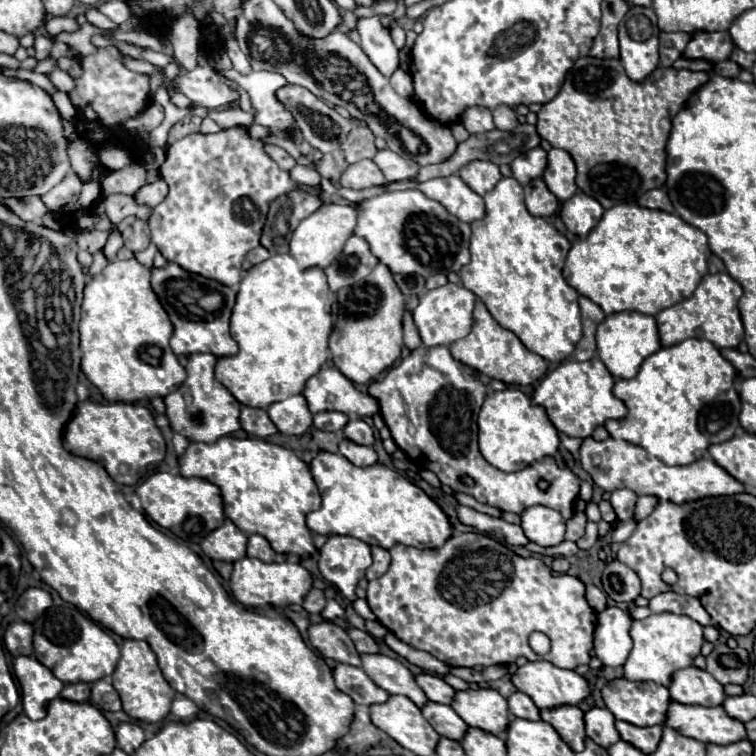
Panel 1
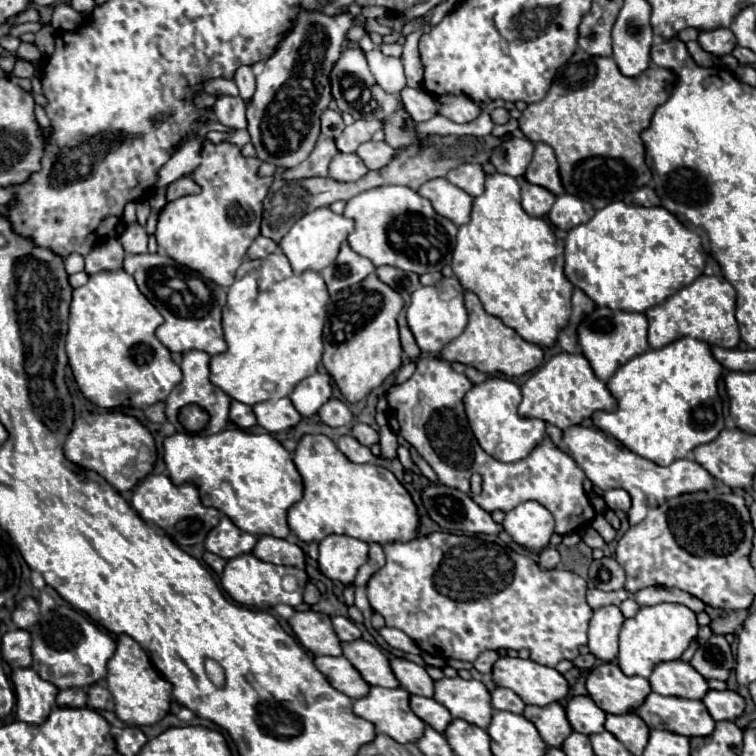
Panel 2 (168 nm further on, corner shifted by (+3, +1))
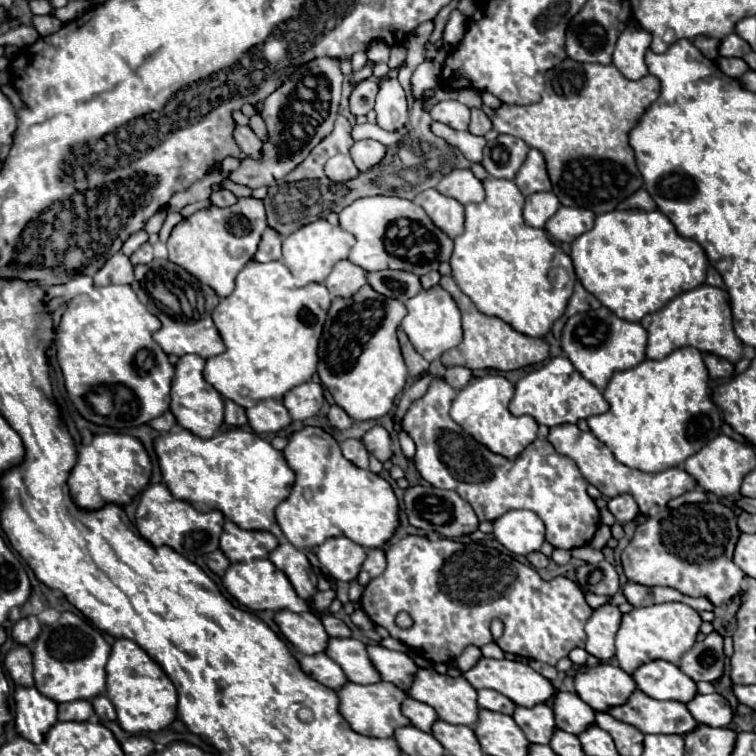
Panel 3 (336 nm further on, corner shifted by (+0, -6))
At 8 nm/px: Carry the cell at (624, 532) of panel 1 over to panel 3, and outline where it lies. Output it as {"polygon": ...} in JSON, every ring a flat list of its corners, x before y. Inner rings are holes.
{"polygon":[[557,425,557,427,551,427,549,429,549,441,553,443,553,447,561,453,561,455,567,455,571,457,577,467,581,469,583,477,595,485,605,497,617,497,617,495,623,495,623,493,629,493,635,497,637,505,639,505,639,511,643,515,649,513,649,509,654,506,664,507,671,499,687,493,687,491,693,491,697,485,695,485,695,479,685,471,685,469,667,469,667,471,661,471,661,473,643,473,639,469,633,469,633,467,627,467,623,463,619,463,615,459,615,455,611,453,611,449,599,441,591,431,583,433,579,431,577,425]]}

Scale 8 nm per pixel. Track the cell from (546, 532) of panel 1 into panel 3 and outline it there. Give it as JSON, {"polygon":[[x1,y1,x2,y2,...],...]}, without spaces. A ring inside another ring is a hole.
{"polygon":[[515,509,493,523,493,535,511,553,529,555,545,543,545,525,537,513]]}

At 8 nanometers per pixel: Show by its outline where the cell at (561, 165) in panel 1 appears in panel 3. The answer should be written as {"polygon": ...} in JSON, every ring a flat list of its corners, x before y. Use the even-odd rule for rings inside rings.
{"polygon":[[537,149,529,151,527,161,523,163,523,167,515,177,515,183,525,197,539,191,551,191,551,181,547,177,547,165,543,153,539,153]]}

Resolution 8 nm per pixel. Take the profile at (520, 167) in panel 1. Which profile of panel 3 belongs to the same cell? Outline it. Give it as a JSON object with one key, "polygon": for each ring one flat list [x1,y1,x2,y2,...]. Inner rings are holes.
{"polygon":[[499,135,495,141,487,141,481,165,491,177,515,179,515,173,521,169,527,153,529,147,525,141,511,135]]}

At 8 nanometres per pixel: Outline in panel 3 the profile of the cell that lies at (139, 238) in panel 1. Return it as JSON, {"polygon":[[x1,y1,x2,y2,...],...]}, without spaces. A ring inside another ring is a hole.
{"polygon":[[143,243,133,255,131,255,131,263,139,265,139,263,151,263,153,261,153,247,151,243]]}

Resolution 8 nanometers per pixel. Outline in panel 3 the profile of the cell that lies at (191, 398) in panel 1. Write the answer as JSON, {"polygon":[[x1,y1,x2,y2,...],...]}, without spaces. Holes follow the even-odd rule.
{"polygon":[[183,355,175,365,175,377,171,385,171,413,183,429,191,429,197,437,213,437,223,425,223,397,203,379,205,359,199,355]]}

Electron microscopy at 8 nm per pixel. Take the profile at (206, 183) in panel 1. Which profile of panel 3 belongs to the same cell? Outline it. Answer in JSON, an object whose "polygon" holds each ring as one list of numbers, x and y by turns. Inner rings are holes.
{"polygon":[[239,197,231,207,207,207,173,227,167,241,169,261,177,263,201,283,209,285,219,297,227,297,235,289,237,273,247,261,253,259,265,229,267,221,263,199]]}

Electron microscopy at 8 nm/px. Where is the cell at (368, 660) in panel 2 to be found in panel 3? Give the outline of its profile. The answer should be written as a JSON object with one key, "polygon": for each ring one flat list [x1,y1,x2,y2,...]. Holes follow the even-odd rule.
{"polygon":[[329,639,327,651,325,651,335,663,341,665,347,679,351,683,359,685,373,685,379,683,381,677,377,669,373,667,367,647,357,639]]}

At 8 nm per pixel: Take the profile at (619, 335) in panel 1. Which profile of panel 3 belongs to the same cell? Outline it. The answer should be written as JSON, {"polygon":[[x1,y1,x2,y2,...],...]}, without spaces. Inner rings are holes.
{"polygon":[[599,307,595,311,577,313,567,321,561,337,561,347,577,371,599,391,603,391,615,371,631,369,645,359,647,331,641,327,641,323,623,321,615,317,615,313,611,313,607,307]]}

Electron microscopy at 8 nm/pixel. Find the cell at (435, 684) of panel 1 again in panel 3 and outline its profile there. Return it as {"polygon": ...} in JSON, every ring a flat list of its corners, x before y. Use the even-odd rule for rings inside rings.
{"polygon":[[369,645,367,651,383,681,399,685,399,689,403,689,403,691,411,689,419,667,413,663,413,659,409,655,399,653,399,651,389,651,381,645]]}

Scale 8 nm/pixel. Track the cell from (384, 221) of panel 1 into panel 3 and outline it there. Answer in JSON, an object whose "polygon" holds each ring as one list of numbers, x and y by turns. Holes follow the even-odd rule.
{"polygon":[[361,197,357,201,353,201,351,205,347,205,341,213,339,213,339,225,353,233,357,243,353,245,351,253,349,253,349,261,359,265,365,271,383,271,383,269,399,269,399,271,409,271,415,273,417,277,427,275,429,271,437,271,439,263,449,261,451,253,453,253,453,239,447,237,425,213,423,207,415,205,413,201,401,199,401,197]]}

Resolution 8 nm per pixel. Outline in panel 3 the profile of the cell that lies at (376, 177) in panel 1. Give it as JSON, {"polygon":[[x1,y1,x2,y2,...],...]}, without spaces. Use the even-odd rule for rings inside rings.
{"polygon":[[335,155,327,161,325,175,335,183,337,181,349,181,351,177,359,175,359,169,355,169,355,163,351,161,349,155]]}

